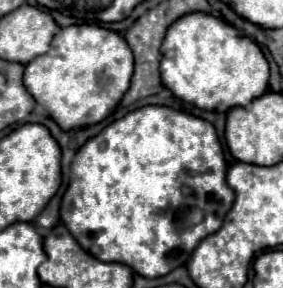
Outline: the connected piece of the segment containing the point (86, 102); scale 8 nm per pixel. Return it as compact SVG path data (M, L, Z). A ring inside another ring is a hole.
M70 25L60 29L48 53L30 61L24 69L28 93L42 105L60 129L80 129L106 119L128 91L134 57L128 43L114 31L98 25ZM96 83L100 93L96 95Z

